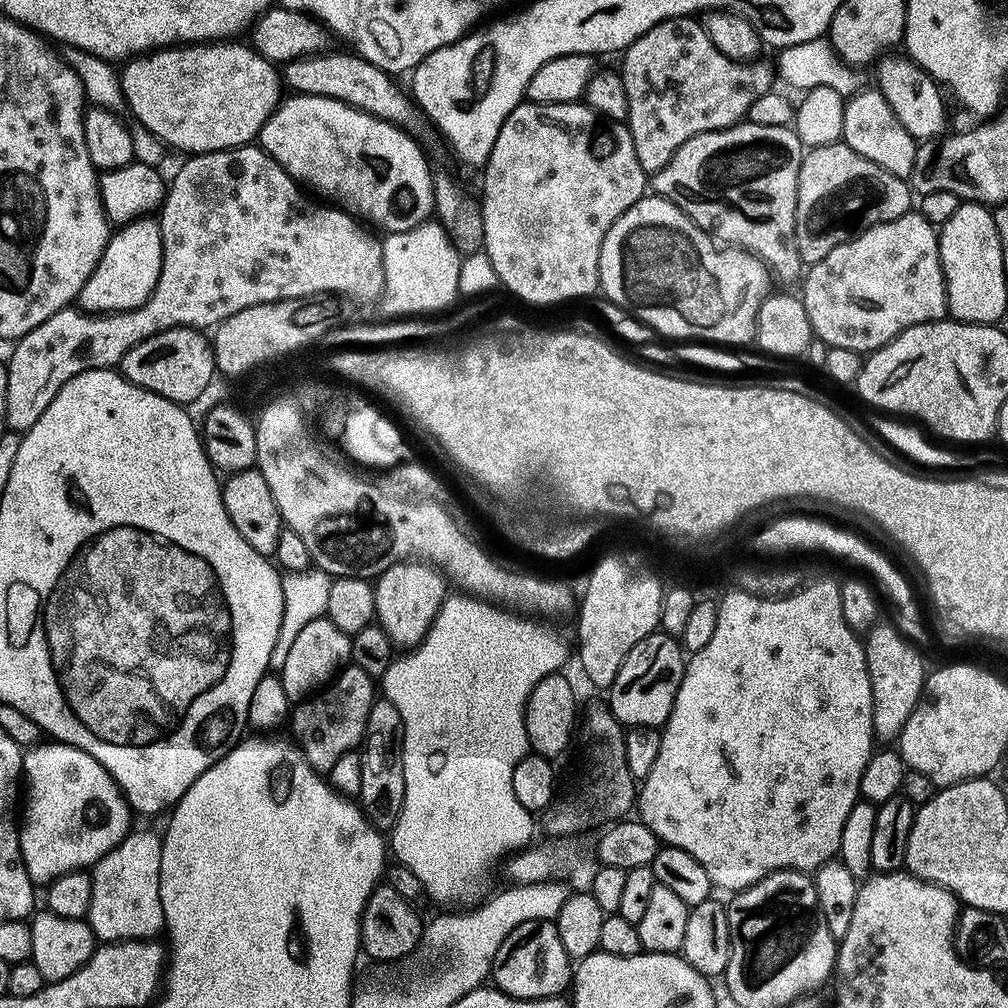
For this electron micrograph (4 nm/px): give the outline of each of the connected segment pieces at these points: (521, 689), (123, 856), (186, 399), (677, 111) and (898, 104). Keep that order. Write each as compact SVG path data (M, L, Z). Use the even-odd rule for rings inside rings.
M455 594L449 595L444 601L444 605L440 608L440 613L434 618L434 622L430 626L430 630L425 634L424 640L421 644L416 645L415 648L405 651L404 656L401 658L393 659L392 663L388 665L388 668L384 672L382 677L382 683L384 683L384 688L382 684L382 696L383 699L389 700L396 709L398 709L398 714L402 714L402 722L404 723L404 781L406 782L406 790L404 791L404 805L400 811L400 817L396 820L396 825L390 829L390 852L393 857L399 863L405 864L418 876L419 881L423 891L429 896L432 895L434 899L440 904L448 904L451 900L468 900L476 892L476 883L483 878L488 872L488 867L491 864L496 864L503 861L505 858L512 856L513 853L519 852L521 849L529 847L533 843L534 838L532 838L532 820L534 820L533 813L526 810L526 806L522 806L522 802L518 802L518 798L514 798L514 766L518 766L518 762L523 758L523 756L529 755L530 749L528 747L528 739L526 738L526 726L524 725L524 707L526 702L530 698L530 690L534 686L538 686L538 682L542 682L542 678L551 676L553 674L559 673L560 668L568 660L568 644L555 632L552 628L547 628L544 624L535 624L537 622L535 619L529 618L524 614L517 614L515 611L509 610L504 606L497 606L495 603L489 602L487 599L477 598L472 594Z
M133 831L117 848L110 850L91 869L92 901L86 915L97 941L150 940L165 931L162 898L158 894L160 867L162 866L162 840L152 832Z
M171 328L138 342L120 359L118 368L131 384L181 406L191 405L191 400L198 399L207 390L212 376L217 375L209 337L194 328Z
M691 16L658 22L624 49L622 59L624 61L618 65L618 73L624 83L628 103L626 123L630 138L634 138L634 152L638 154L638 162L645 174L662 170L662 166L674 158L678 146L694 138L694 134L722 130L741 123L754 100L774 88L774 68L771 63L768 65L726 58L726 54L722 54L722 50L710 42L710 34L706 34L703 23Z
M885 54L874 64L875 87L886 98L890 110L894 110L902 126L906 126L906 130L917 142L935 140L945 135L949 131L948 108L944 105L945 93L941 85L937 84L927 72L923 72L907 55L892 55L896 54Z

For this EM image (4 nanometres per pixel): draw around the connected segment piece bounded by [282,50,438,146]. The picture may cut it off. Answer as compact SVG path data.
M355 51L321 52L319 56L303 56L291 60L282 68L282 80L285 85L292 87L293 93L301 96L321 96L334 98L343 104L349 104L363 112L369 112L379 120L398 126L405 134L411 136L417 144L429 146L438 140L438 133L427 116L420 111L415 100L407 91L404 92L395 84L393 77L382 71L374 62L366 62L366 58L356 55Z

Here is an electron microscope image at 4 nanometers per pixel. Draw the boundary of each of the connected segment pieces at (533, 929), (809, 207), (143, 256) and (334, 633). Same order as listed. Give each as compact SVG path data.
M535 920L522 922L506 934L492 963L490 980L500 991L519 1000L551 1000L569 991L573 975L573 961L566 954L566 946L562 946L562 938L558 938L555 923Z
M837 142L808 148L798 170L796 195L796 249L801 261L808 266L822 262L822 258L826 258L834 246L851 240L857 232L906 215L910 210L908 196L910 197L910 185L907 179L882 170L882 166L870 162L870 158L862 158L862 154L850 150L848 144Z
M141 218L117 227L108 237L108 245L98 258L98 266L86 278L78 304L93 314L129 312L142 306L150 298L162 270L162 234L155 219Z
M317 618L308 622L291 643L288 653L284 654L284 662L279 665L278 675L282 682L282 690L286 690L286 698L290 702L308 699L321 686L327 685L351 661L352 636L338 630L334 622L327 618Z

